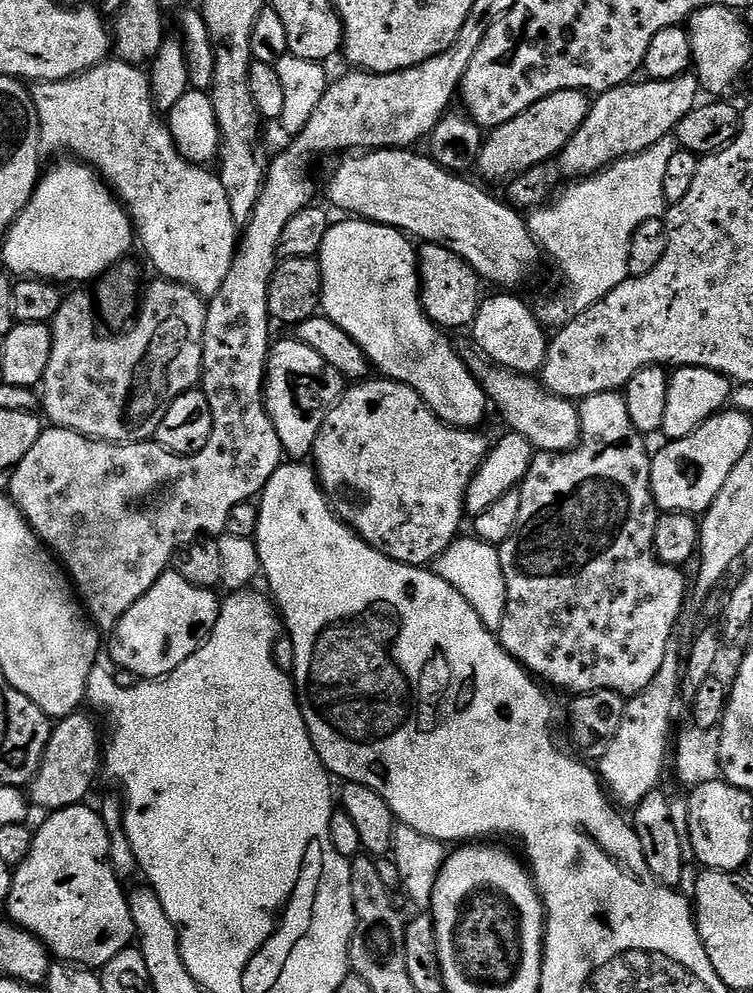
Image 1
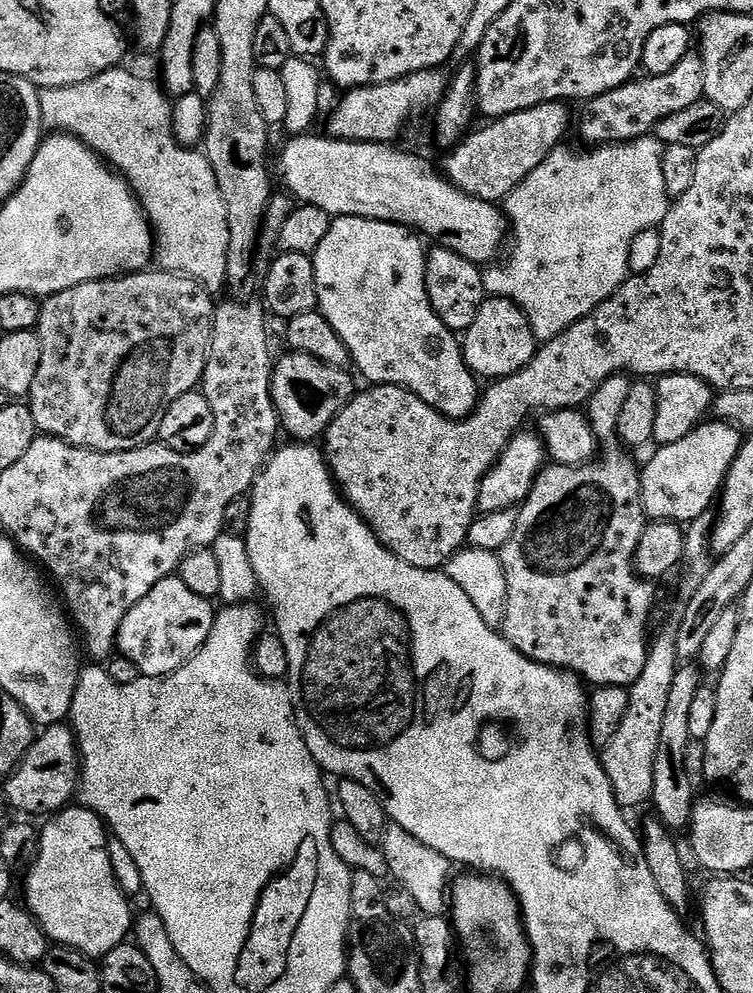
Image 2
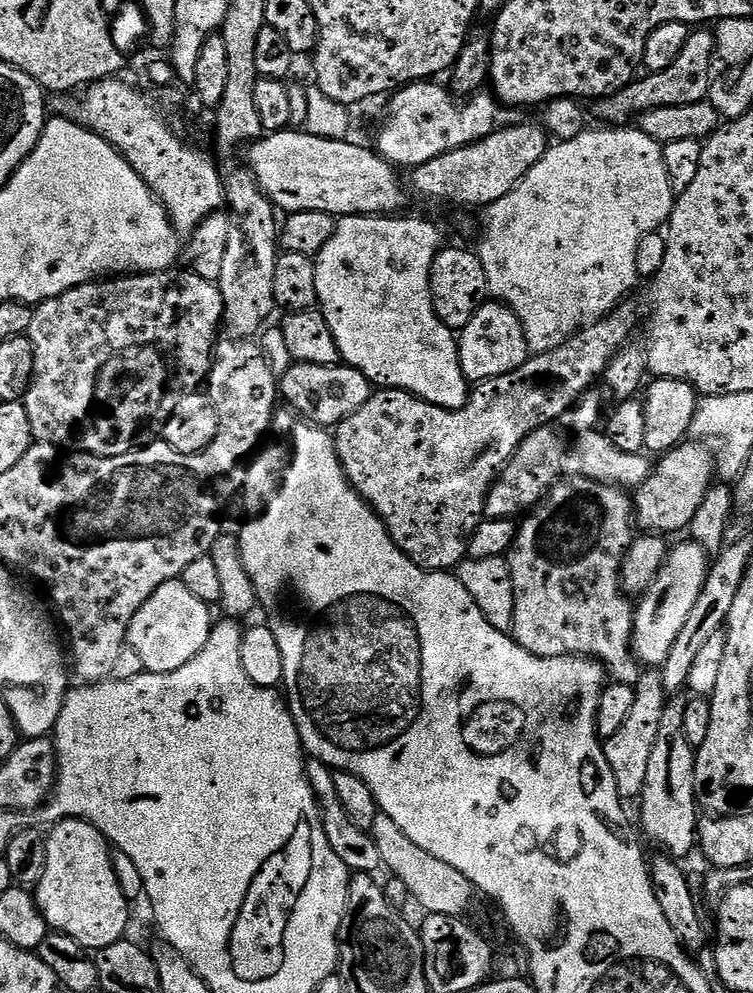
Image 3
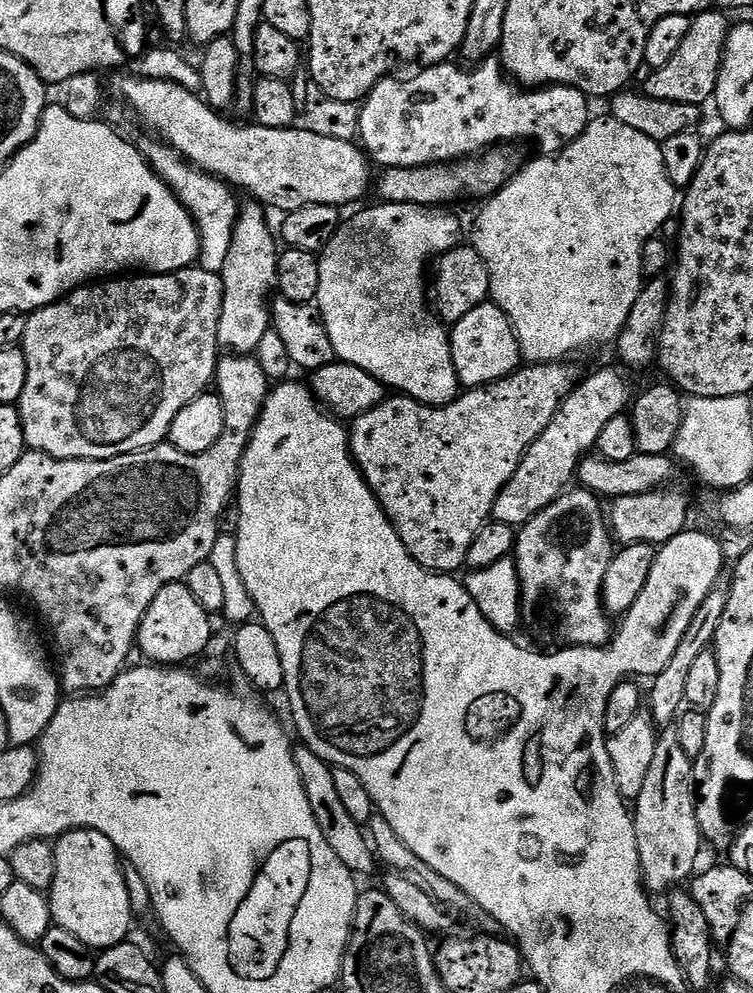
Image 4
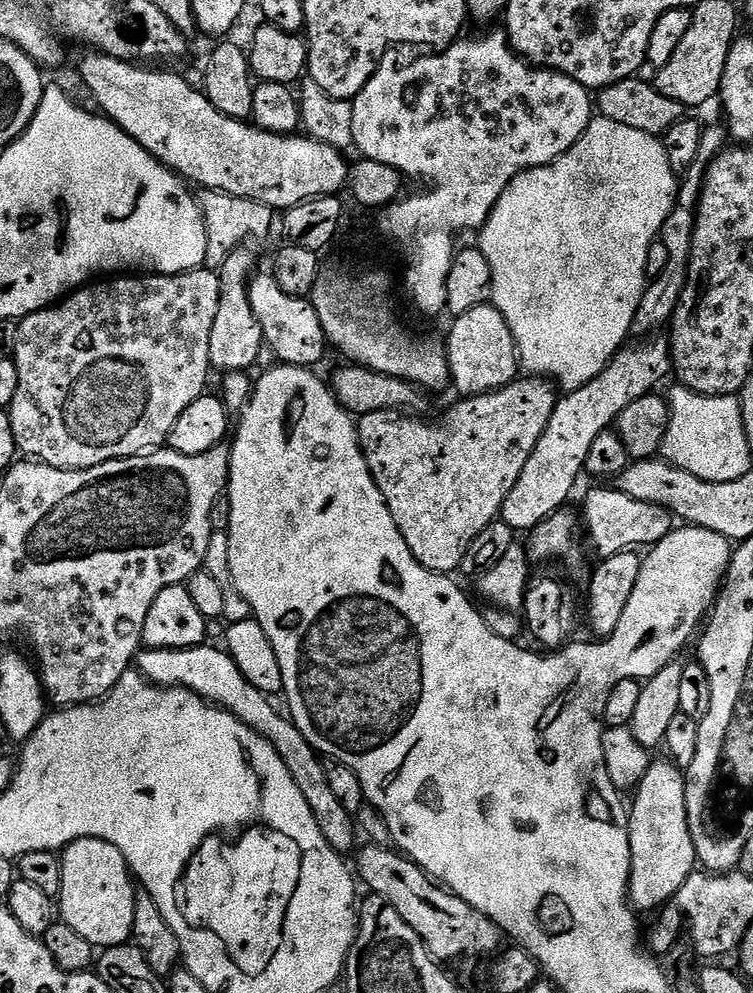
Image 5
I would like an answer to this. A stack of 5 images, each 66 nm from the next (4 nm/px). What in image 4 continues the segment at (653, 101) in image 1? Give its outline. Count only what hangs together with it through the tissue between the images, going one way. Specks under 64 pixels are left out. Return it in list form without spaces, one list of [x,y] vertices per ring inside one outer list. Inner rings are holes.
[[[705,10],[691,17],[690,34],[686,34],[682,46],[666,66],[655,69],[653,77],[642,87],[645,96],[666,102],[686,102],[707,105],[716,95],[716,83],[720,73],[720,63],[724,57],[724,47],[728,37],[730,20],[720,10]]]

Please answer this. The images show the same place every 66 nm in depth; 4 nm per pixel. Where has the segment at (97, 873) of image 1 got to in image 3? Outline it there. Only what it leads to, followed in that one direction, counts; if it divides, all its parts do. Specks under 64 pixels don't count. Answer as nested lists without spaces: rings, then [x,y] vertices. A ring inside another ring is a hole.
[[[60,820],[57,824],[51,825],[46,836],[46,870],[42,870],[42,878],[34,889],[36,904],[42,910],[49,929],[74,938],[74,942],[89,950],[110,946],[125,939],[127,933],[124,931],[128,928],[130,901],[122,894],[122,886],[118,886],[112,854],[113,849],[107,838],[85,820]]]

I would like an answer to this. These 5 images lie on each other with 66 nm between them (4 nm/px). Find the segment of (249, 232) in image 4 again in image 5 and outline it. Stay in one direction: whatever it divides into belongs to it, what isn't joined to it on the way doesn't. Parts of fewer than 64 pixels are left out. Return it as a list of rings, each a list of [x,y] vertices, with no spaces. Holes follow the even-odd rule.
[[[247,247],[234,249],[226,258],[224,265],[218,269],[220,277],[220,297],[218,298],[218,314],[214,317],[214,326],[210,329],[210,362],[213,369],[220,374],[249,371],[248,367],[260,356],[260,348],[265,347],[262,326],[258,326],[258,318],[254,318],[254,310],[250,310],[248,282],[254,275],[256,260],[247,252]]]

